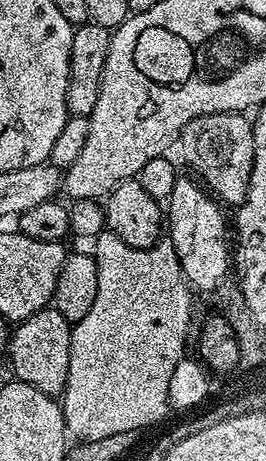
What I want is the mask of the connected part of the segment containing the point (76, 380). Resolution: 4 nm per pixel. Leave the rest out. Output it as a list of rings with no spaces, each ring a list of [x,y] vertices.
[[[104,230],[91,243],[91,254],[99,269],[99,290],[87,317],[71,327],[71,365],[65,393],[60,400],[65,415],[65,429],[77,441],[97,441],[127,430],[140,432],[170,414],[167,385],[175,365],[186,358],[185,338],[193,315],[190,284],[179,265],[179,257],[169,241],[147,249],[127,245],[111,230]]]

